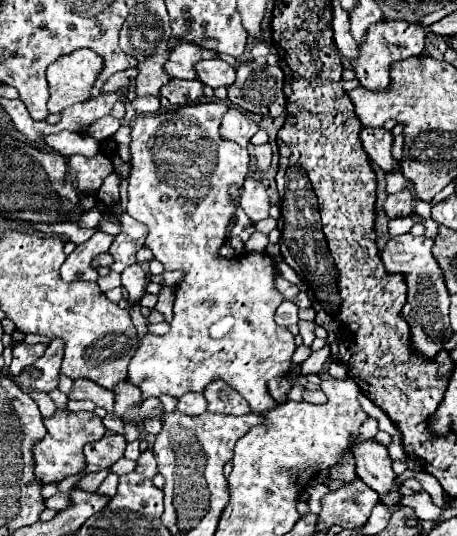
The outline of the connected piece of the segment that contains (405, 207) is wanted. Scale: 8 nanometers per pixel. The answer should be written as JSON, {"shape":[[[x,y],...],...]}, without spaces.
{"shape":[[[389,194],[385,200],[385,212],[389,218],[395,216],[409,216],[413,214],[413,204],[411,204],[411,196],[409,194]]]}

